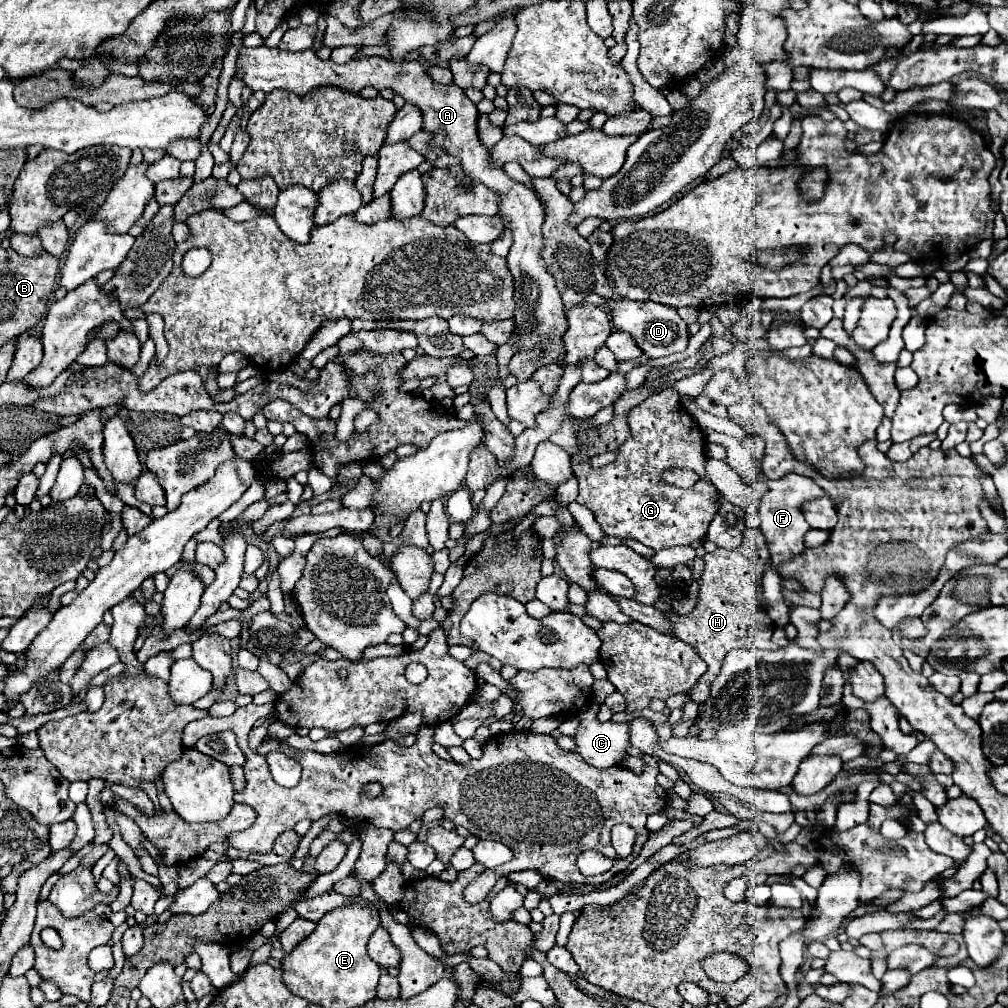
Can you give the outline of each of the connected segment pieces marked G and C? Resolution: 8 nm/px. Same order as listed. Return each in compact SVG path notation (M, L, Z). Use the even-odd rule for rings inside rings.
M665 389L665 391L653 393L651 397L647 397L643 403L639 403L637 407L633 407L633 409L627 413L627 423L629 423L629 429L631 429L631 437L617 449L617 459L615 459L613 463L609 463L609 465L605 465L605 467L591 467L589 461L577 461L577 463L573 465L575 477L579 479L577 503L589 507L589 509L593 511L593 515L595 515L595 519L601 523L601 529L603 529L607 535L613 535L613 537L605 537L605 539L599 541L599 543L603 543L603 545L621 545L623 541L617 539L617 537L629 537L629 539L641 541L643 545L653 547L655 551L659 551L659 549L667 549L667 547L675 547L675 545L691 545L691 543L697 543L697 541L705 539L707 527L709 527L711 519L715 517L717 509L721 507L721 495L719 495L717 489L715 489L713 485L709 485L707 479L705 479L705 441L703 441L703 433L701 433L697 421L689 415L689 411L687 411L685 407L681 407L681 403L679 403L679 393L673 391L673 389ZM669 469L691 469L691 471L695 471L695 473L701 477L701 481L697 481L697 483L695 483L693 487L689 487L689 489L679 489L679 487L675 487L675 485L671 485L671 483L665 483L665 481L661 479L663 473L669 471Z
M591 703L587 705L585 713L579 713L581 727L575 735L577 751L587 763L595 767L621 765L631 745L631 727L629 723L599 723L597 711L599 703Z

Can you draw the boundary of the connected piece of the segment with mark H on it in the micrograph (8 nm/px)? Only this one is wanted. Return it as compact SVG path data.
M745 529L743 531L743 543L737 549L717 549L713 553L705 553L705 569L703 577L699 581L699 593L697 593L697 605L689 615L672 614L667 617L671 619L671 627L679 639L693 645L699 657L707 663L707 671L701 675L697 685L691 689L691 697L695 703L703 703L709 693L711 681L719 675L721 663L725 655L734 649L755 649L756 651L775 651L777 647L772 642L772 637L766 639L766 633L754 633L753 639L745 639L757 623L763 623L763 615L755 615L757 611L745 611L747 601L755 601L753 583L757 583L763 577L765 565L769 561L765 537L761 529Z

